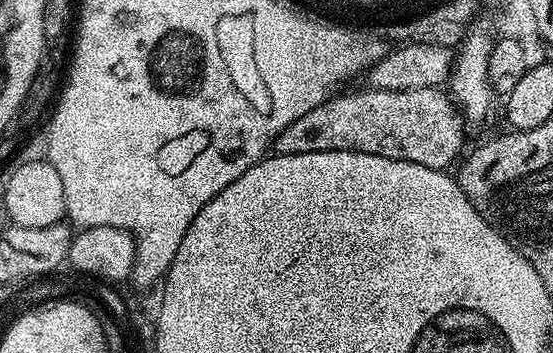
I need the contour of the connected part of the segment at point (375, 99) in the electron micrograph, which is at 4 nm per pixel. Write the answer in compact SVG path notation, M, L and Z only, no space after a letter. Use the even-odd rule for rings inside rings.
M437 87L365 90L350 91L347 95L338 93L316 105L316 109L308 109L304 117L296 117L288 129L275 137L273 150L280 155L359 151L396 161L412 161L437 171L449 168L449 163L463 154L462 142L466 139L468 123L445 90Z

